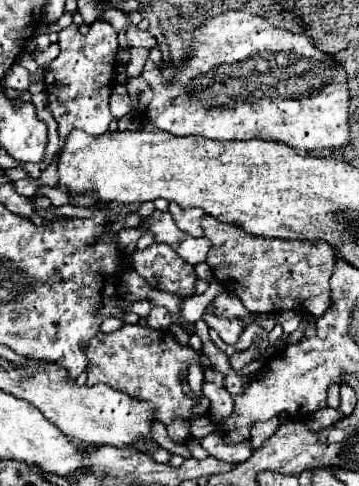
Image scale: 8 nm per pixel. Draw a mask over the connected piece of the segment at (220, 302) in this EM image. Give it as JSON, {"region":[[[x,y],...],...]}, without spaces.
{"region":[[[222,291],[220,297],[216,297],[212,303],[214,303],[214,309],[216,309],[214,313],[216,313],[218,317],[228,317],[228,319],[238,317],[238,319],[242,319],[242,323],[246,325],[246,321],[248,321],[248,311],[246,311],[246,307],[242,305],[242,301],[240,301],[234,293]]]}

